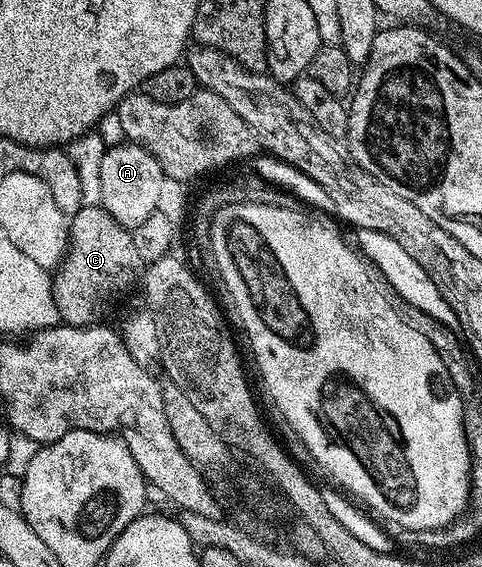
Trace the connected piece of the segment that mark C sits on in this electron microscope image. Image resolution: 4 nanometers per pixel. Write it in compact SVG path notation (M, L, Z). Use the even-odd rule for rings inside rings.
M100 205L83 206L70 217L68 250L52 275L54 304L60 321L69 326L100 323L111 300L142 281L146 262L128 227L117 224Z

